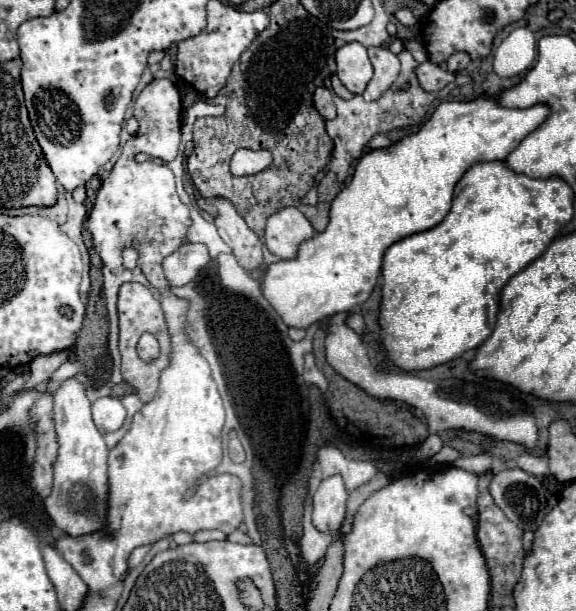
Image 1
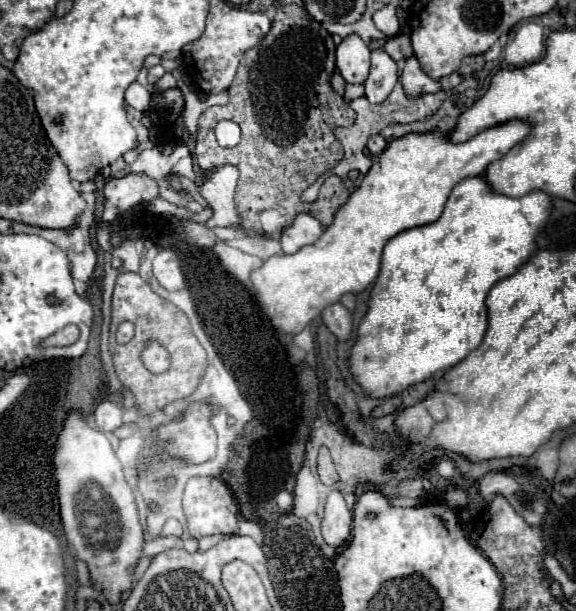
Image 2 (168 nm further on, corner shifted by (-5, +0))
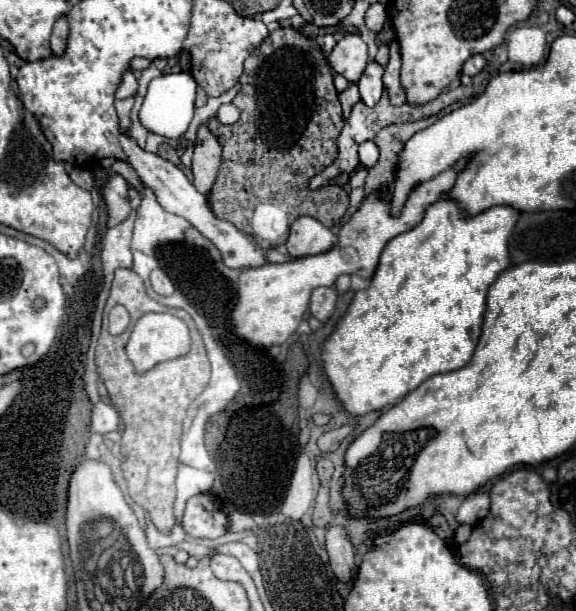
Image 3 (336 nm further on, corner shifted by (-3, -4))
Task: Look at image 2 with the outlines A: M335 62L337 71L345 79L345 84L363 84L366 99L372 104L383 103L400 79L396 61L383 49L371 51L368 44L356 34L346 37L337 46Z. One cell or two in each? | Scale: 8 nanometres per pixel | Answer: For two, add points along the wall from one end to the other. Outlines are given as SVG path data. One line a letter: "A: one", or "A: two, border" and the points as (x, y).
A: two, border (371, 51), (369, 71), (363, 84)

